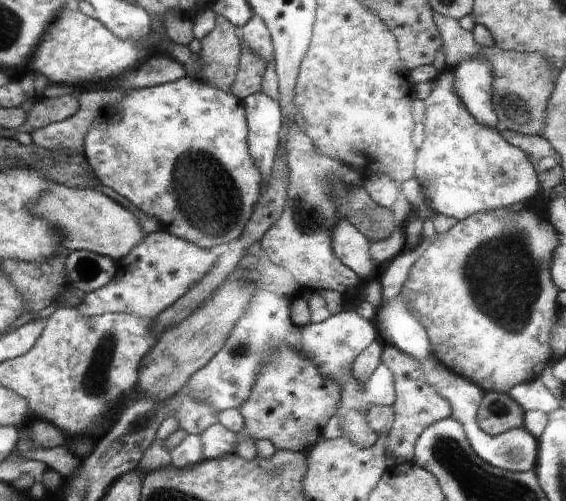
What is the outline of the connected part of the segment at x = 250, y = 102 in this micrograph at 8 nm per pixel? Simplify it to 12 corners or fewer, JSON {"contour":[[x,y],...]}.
{"contour":[[261,91],[242,102],[250,153],[266,181],[282,143],[282,107]]}

